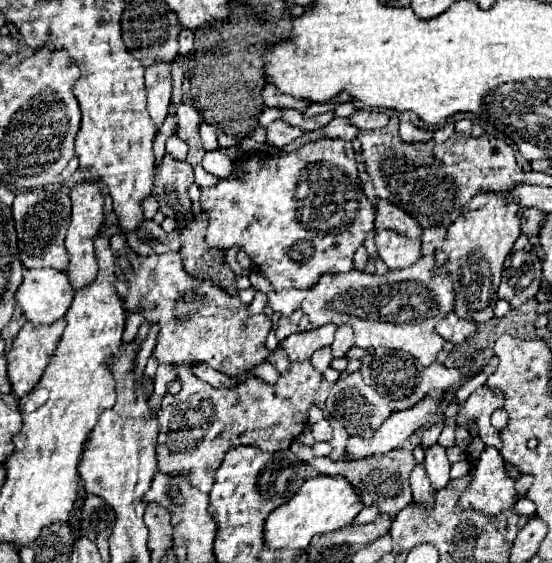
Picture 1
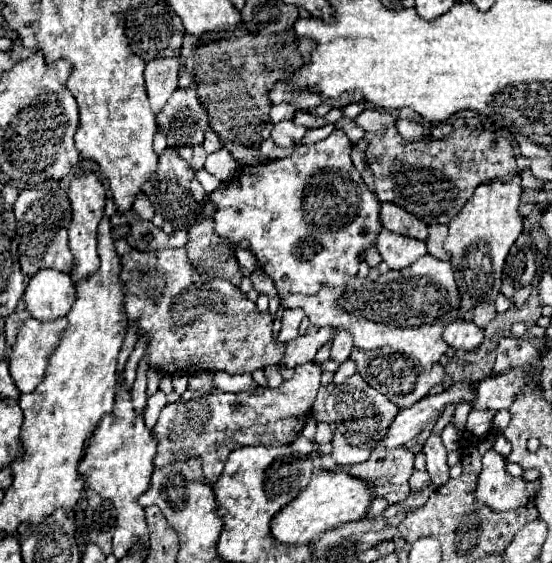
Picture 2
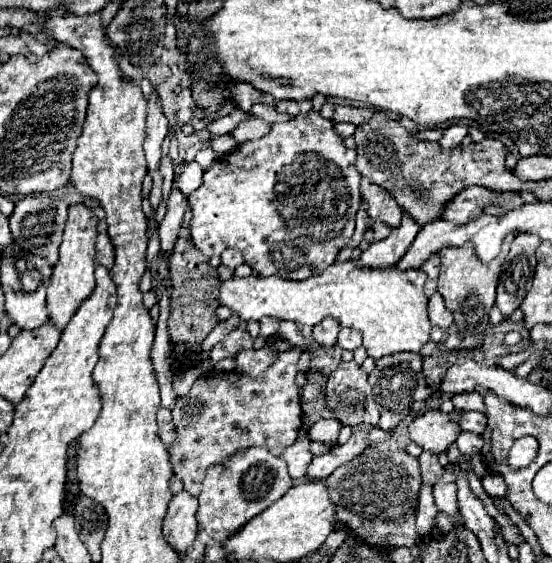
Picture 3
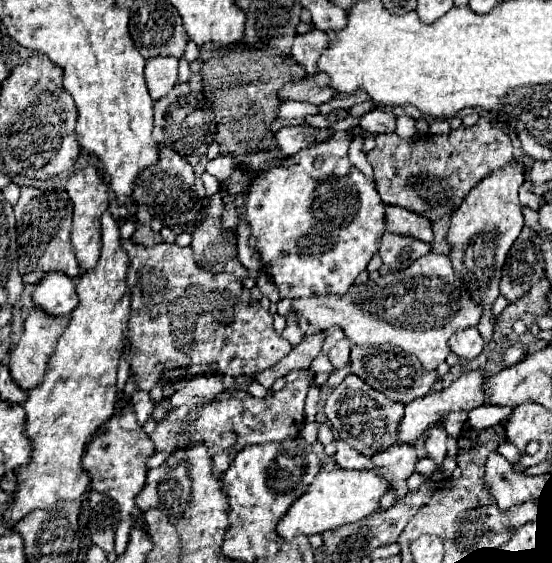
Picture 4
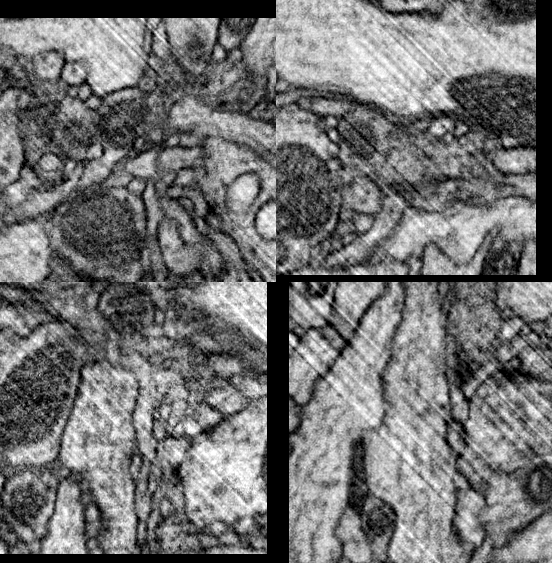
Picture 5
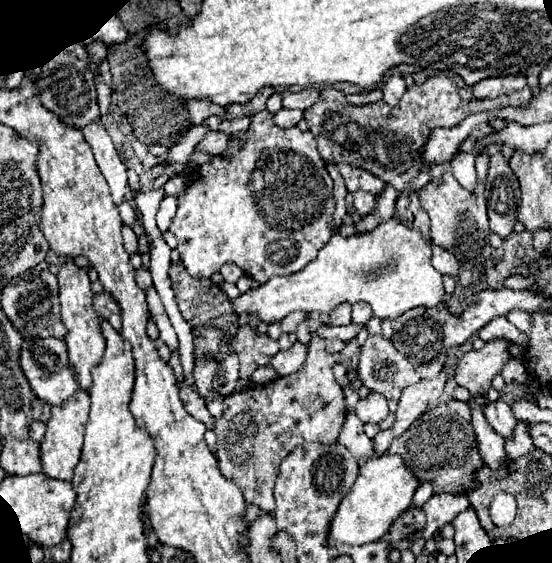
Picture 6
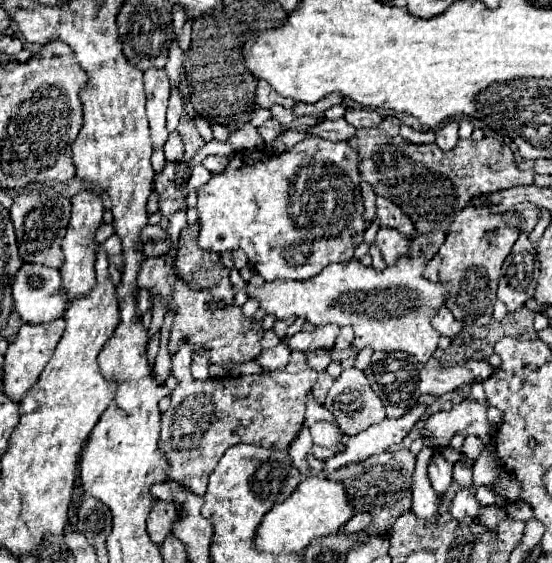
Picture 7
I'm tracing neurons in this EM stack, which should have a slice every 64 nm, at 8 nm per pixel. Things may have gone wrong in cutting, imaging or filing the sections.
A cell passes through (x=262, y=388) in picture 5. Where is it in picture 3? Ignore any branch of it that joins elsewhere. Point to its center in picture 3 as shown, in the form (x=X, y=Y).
(x=271, y=115)

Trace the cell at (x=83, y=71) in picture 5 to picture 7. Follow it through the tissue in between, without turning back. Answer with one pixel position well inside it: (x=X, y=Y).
(x=345, y=339)

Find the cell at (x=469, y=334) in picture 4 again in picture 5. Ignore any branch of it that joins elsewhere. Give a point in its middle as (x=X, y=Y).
(x=161, y=46)

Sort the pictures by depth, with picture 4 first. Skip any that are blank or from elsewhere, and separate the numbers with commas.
4, 2, 1, 7, 6, 3, 5

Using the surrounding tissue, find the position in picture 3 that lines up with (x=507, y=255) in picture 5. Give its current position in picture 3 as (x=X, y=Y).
(x=523, y=262)

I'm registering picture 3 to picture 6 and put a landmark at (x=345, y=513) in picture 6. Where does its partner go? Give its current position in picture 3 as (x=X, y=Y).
(x=266, y=523)

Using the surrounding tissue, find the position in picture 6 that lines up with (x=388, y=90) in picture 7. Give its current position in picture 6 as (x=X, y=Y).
(x=320, y=64)

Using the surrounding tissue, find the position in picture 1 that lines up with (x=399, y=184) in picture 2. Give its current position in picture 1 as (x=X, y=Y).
(x=399, y=184)

